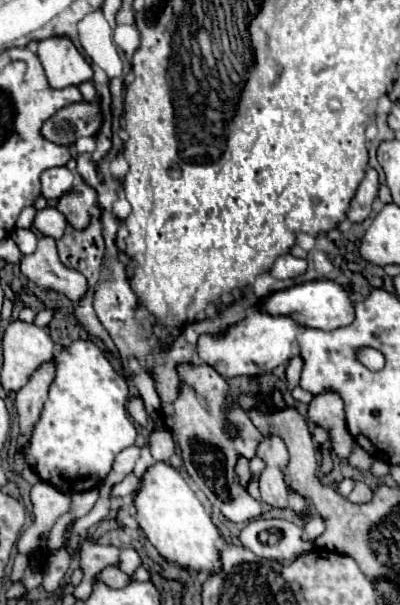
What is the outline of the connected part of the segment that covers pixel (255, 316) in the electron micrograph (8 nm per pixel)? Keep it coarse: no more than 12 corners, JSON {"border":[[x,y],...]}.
{"border":[[258,306],[198,356],[220,376],[272,372],[300,354],[300,324]]}

